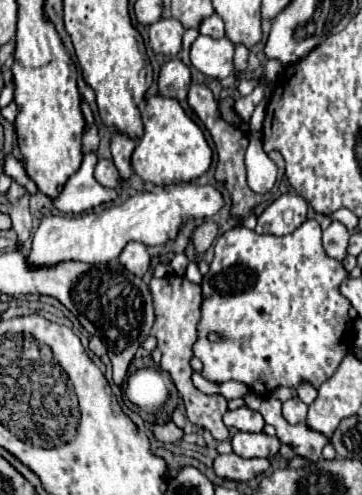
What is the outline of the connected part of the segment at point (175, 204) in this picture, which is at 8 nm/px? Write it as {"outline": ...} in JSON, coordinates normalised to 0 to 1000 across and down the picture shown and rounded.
{"outline":[[[467,372],[423,388],[384,388],[340,412],[285,420],[273,428],[235,428],[213,440],[135,436],[113,448],[91,477],[91,501],[75,513],[86,537],[146,537],[180,525],[218,525],[240,533],[323,525],[356,485],[401,497],[439,497],[483,485],[517,444],[583,440],[616,420],[616,392],[583,372]]]}

